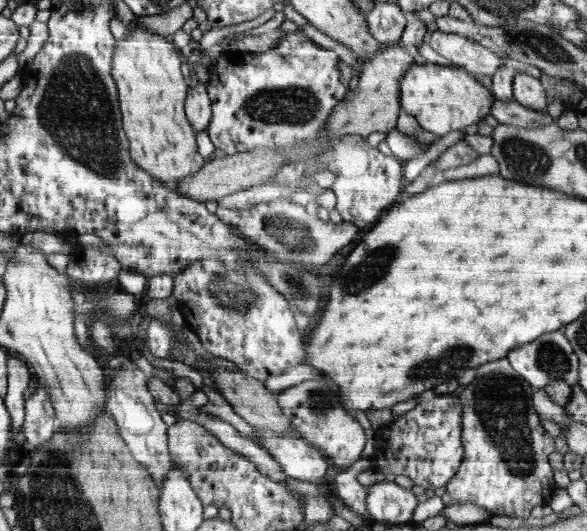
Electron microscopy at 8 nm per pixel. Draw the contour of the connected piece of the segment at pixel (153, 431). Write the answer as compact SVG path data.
M122 359L122 367L118 372L109 369L109 398L107 412L114 418L119 426L120 436L132 449L133 456L152 473L156 486L162 488L169 471L174 466L171 450L168 448L168 426L161 420L161 414L155 408L153 396L147 388L147 376L133 361Z

